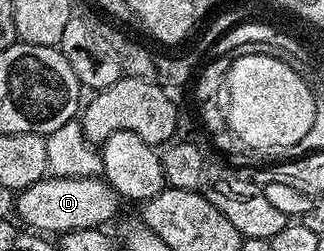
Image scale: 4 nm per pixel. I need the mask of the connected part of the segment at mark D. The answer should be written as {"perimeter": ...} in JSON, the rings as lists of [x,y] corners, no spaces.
{"perimeter":[[[47,175],[40,182],[21,189],[17,196],[17,219],[27,229],[37,230],[42,234],[61,234],[68,230],[106,226],[106,223],[117,214],[118,204],[120,205],[119,197],[105,179],[93,176]]]}

